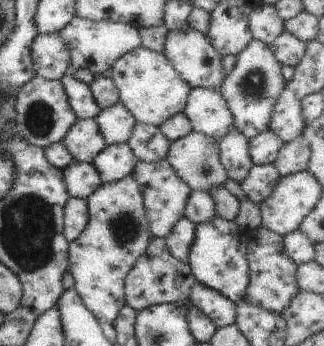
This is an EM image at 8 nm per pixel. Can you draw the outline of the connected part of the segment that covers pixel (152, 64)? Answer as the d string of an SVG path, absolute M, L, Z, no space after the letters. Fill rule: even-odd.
M143 47L136 48L110 66L110 79L116 84L121 104L136 122L156 127L183 113L191 87L180 77L163 54Z

